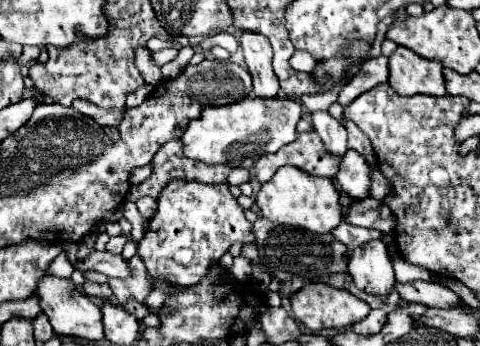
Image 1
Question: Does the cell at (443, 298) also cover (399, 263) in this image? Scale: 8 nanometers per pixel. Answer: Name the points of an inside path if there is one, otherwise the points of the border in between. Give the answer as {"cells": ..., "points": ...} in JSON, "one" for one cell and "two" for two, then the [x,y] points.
{"cells":"two","points":[[397,281],[402,284],[409,284],[410,282],[416,282],[416,280],[433,281],[435,279]]}

